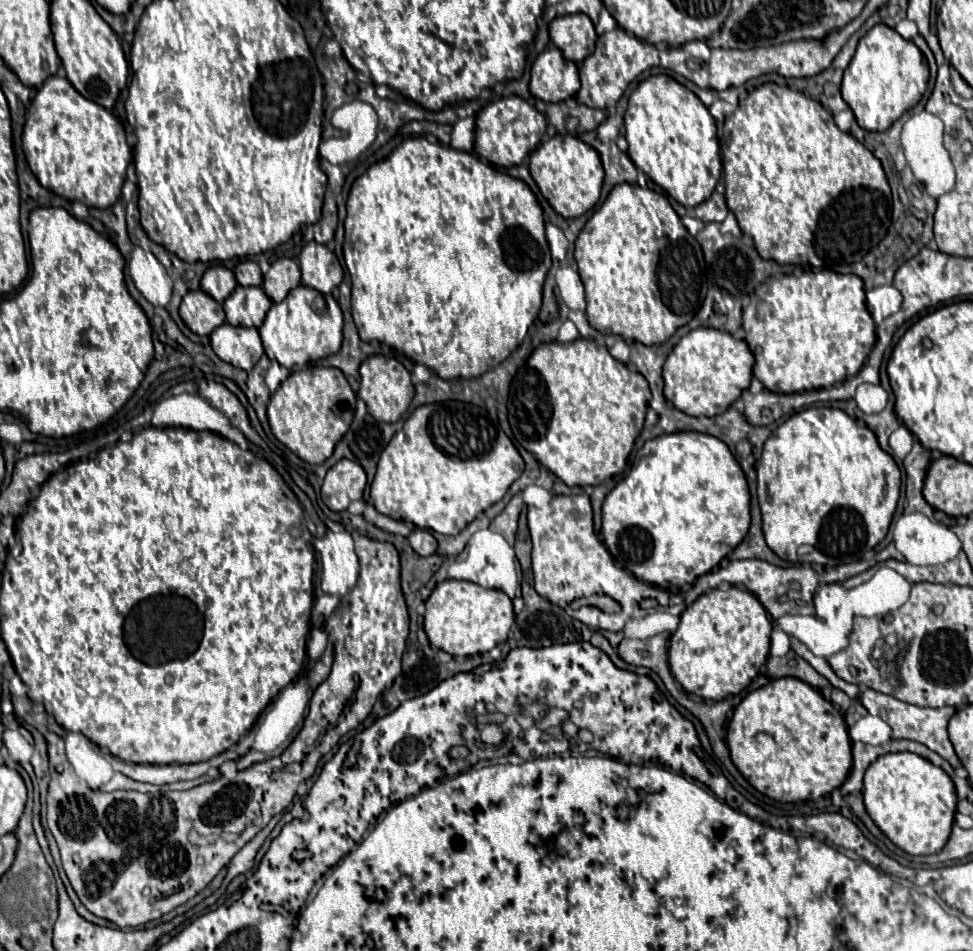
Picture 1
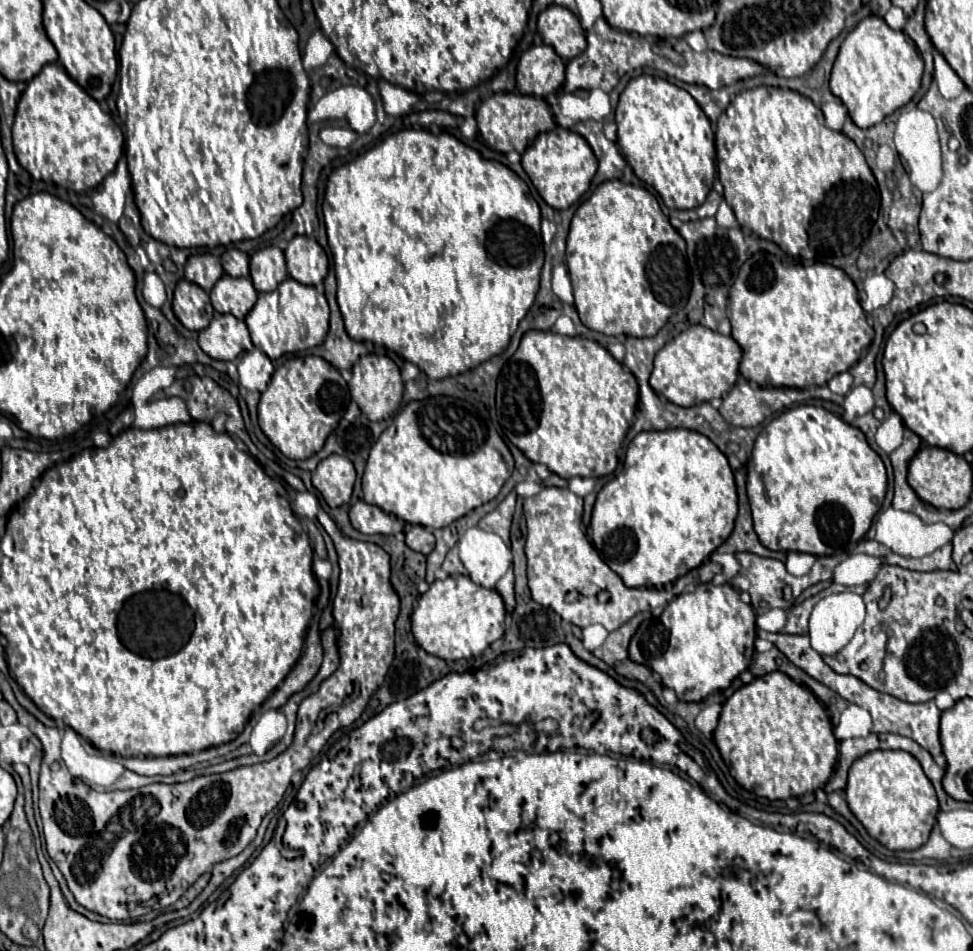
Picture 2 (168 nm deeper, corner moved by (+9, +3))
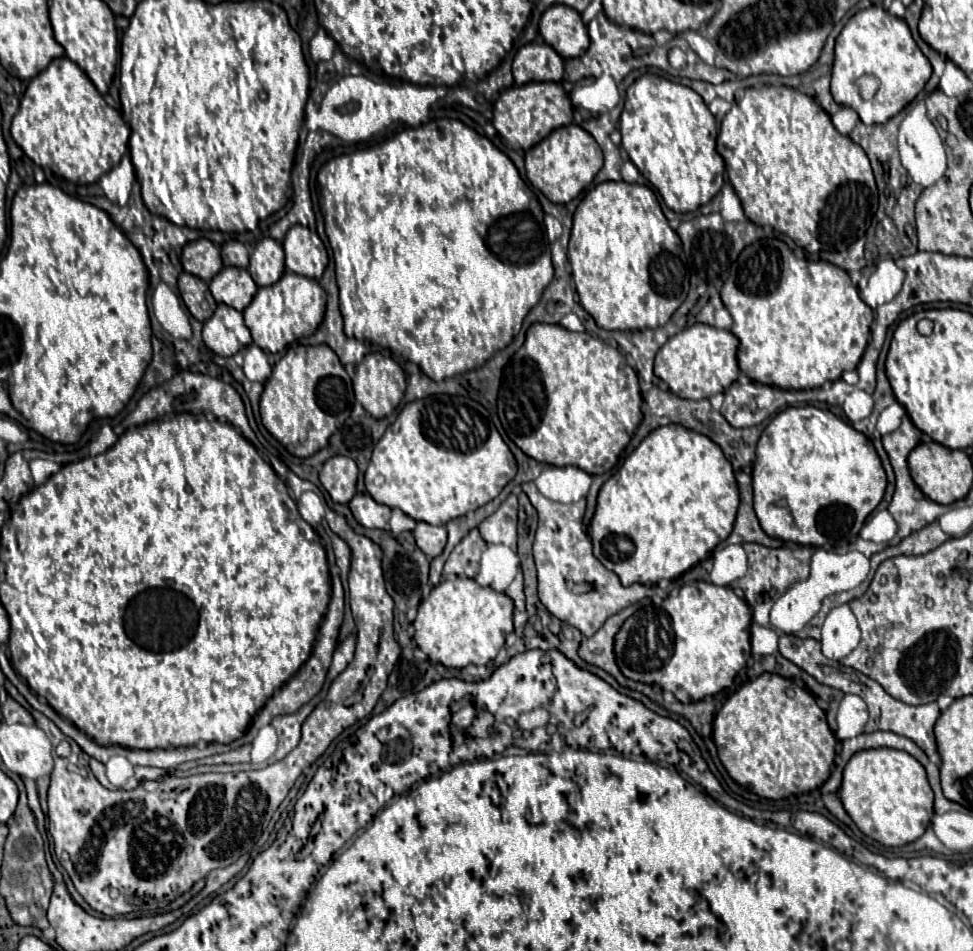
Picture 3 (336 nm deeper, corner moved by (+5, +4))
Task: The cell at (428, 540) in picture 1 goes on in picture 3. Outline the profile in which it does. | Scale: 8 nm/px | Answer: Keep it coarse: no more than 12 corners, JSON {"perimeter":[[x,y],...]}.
{"perimeter":[[417,522],[417,546],[427,558],[443,552],[447,532],[443,526]]}

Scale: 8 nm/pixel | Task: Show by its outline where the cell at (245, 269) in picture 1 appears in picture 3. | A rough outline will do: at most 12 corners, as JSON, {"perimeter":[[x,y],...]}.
{"perimeter":[[237,240],[221,246],[225,266],[247,268],[249,252]]}

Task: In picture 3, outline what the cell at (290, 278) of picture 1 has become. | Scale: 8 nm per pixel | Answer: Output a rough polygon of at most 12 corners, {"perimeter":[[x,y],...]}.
{"perimeter":[[263,238],[249,272],[257,286],[277,284],[283,276],[283,246]]}

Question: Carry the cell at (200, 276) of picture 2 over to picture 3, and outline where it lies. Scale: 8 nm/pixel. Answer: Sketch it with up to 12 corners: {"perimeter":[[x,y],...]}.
{"perimeter":[[205,238],[183,248],[185,272],[209,282],[223,268],[219,248]]}

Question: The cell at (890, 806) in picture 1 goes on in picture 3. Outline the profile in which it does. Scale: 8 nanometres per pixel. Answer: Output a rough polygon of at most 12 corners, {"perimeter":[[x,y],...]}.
{"perimeter":[[893,748],[857,752],[841,802],[863,834],[905,846],[927,830],[925,768]]}

